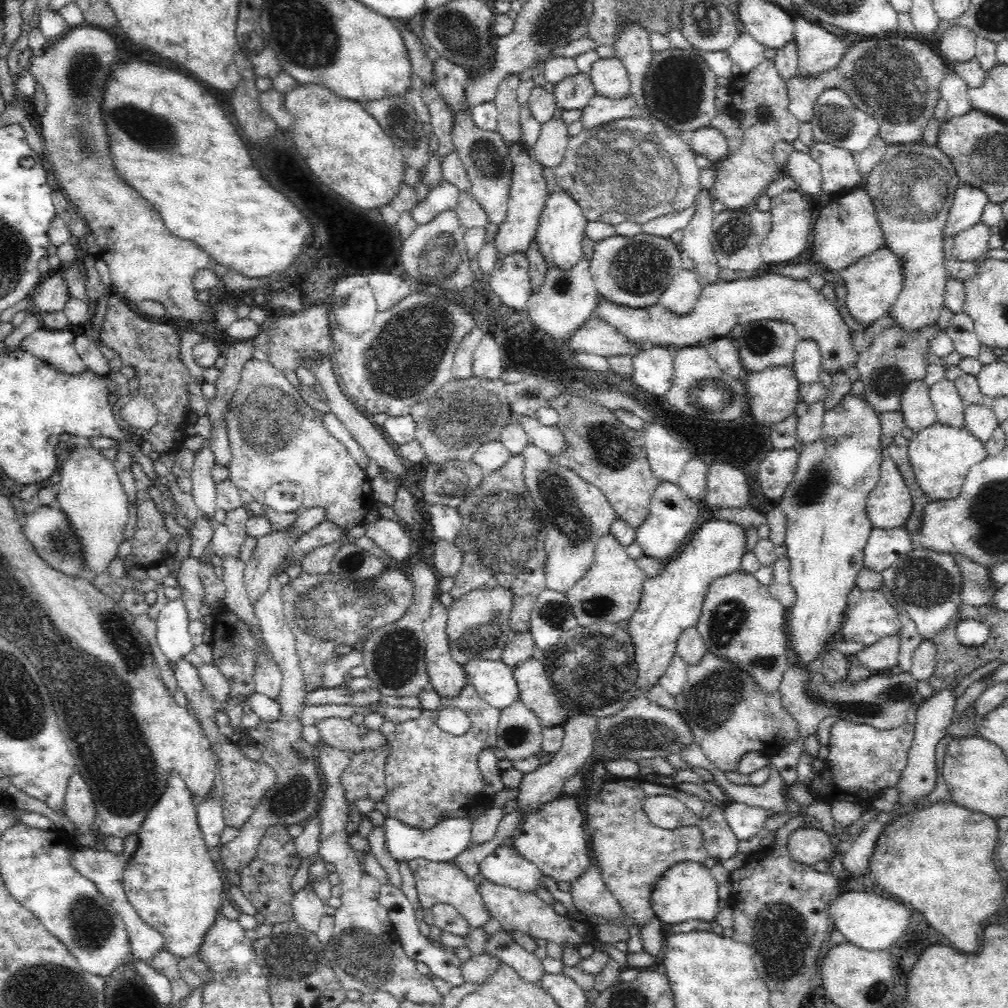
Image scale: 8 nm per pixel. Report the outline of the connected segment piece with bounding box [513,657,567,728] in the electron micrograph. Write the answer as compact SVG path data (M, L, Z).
M530 657L513 668L519 699L539 718L543 728L552 728L567 720L567 712L555 695L544 663Z

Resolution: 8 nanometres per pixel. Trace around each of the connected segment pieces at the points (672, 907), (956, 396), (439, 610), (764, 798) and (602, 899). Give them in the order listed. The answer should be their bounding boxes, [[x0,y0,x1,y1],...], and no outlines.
[[651,861,720,924],[929,379,965,428],[424,594,468,700],[717,764,787,814],[570,863,622,924]]

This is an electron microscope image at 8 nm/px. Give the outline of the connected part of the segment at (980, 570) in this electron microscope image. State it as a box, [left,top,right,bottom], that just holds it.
[950,554,996,606]

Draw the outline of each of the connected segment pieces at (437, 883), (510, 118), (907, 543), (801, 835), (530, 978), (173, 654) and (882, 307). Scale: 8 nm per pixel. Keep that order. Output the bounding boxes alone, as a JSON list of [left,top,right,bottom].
[[408,858,490,929],[493,76,522,147],[863,527,913,573],[788,827,834,866],[486,928,546,984],[156,598,195,670],[836,246,903,326]]

